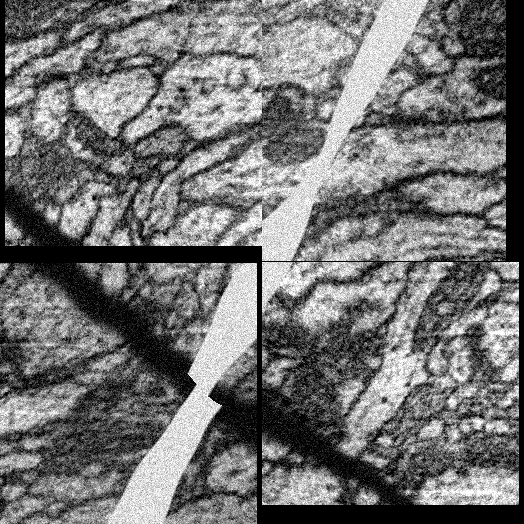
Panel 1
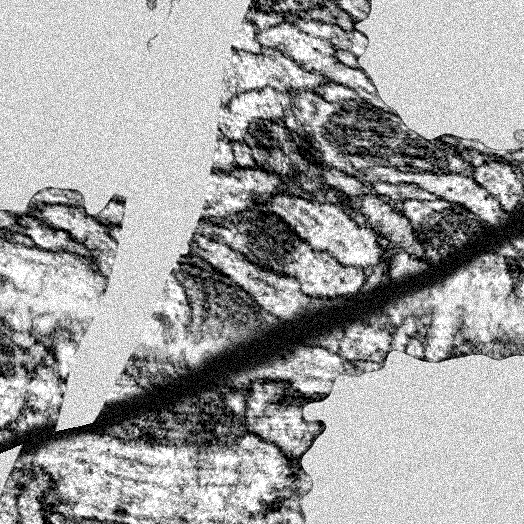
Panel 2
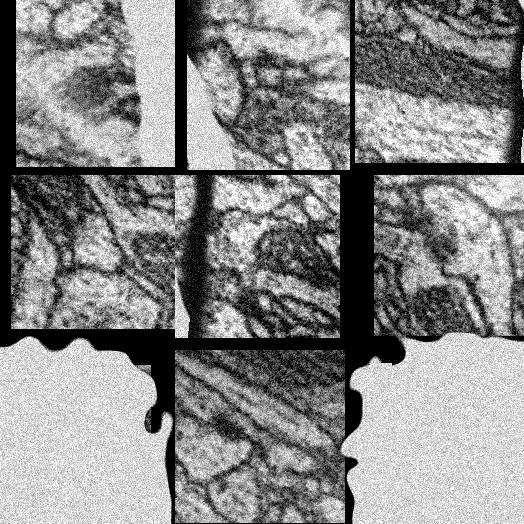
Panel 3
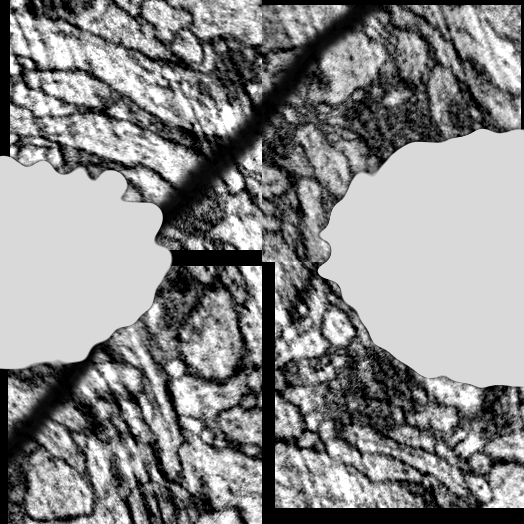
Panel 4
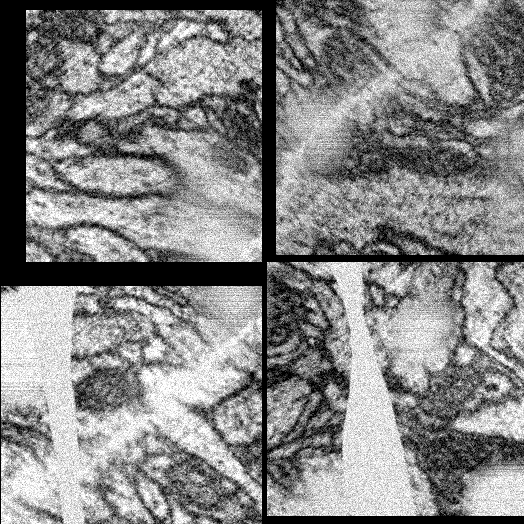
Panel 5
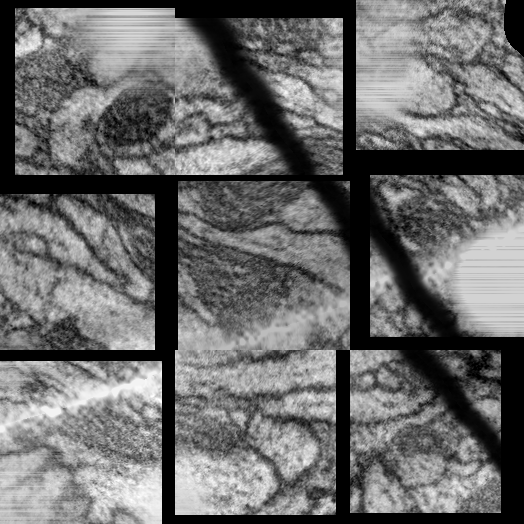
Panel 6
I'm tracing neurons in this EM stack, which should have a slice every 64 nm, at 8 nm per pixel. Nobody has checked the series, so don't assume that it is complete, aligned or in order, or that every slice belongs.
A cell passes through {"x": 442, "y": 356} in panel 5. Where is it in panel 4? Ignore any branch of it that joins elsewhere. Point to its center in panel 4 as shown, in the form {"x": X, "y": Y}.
{"x": 337, "y": 326}

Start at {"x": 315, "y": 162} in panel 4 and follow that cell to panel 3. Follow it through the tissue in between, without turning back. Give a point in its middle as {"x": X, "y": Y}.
{"x": 36, "y": 296}

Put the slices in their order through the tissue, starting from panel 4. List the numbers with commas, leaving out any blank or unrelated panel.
4, 1, 5, 3, 2, 6

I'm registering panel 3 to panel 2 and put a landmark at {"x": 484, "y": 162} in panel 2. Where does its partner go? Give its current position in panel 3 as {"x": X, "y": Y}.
{"x": 217, "y": 477}

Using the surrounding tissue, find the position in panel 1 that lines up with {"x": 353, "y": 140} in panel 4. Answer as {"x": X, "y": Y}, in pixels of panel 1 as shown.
{"x": 90, "y": 181}

